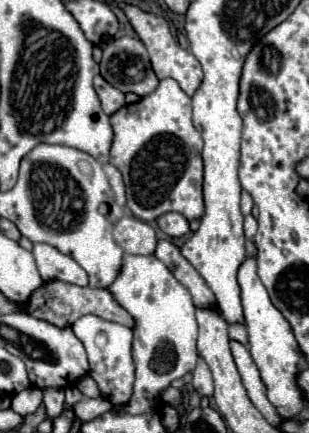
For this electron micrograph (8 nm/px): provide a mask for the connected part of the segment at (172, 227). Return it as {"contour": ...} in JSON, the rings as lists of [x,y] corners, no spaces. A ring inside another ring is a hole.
{"contour":[[[166,213],[156,223],[170,237],[182,237],[182,235],[186,235],[190,231],[186,217],[180,215],[180,213]]]}

